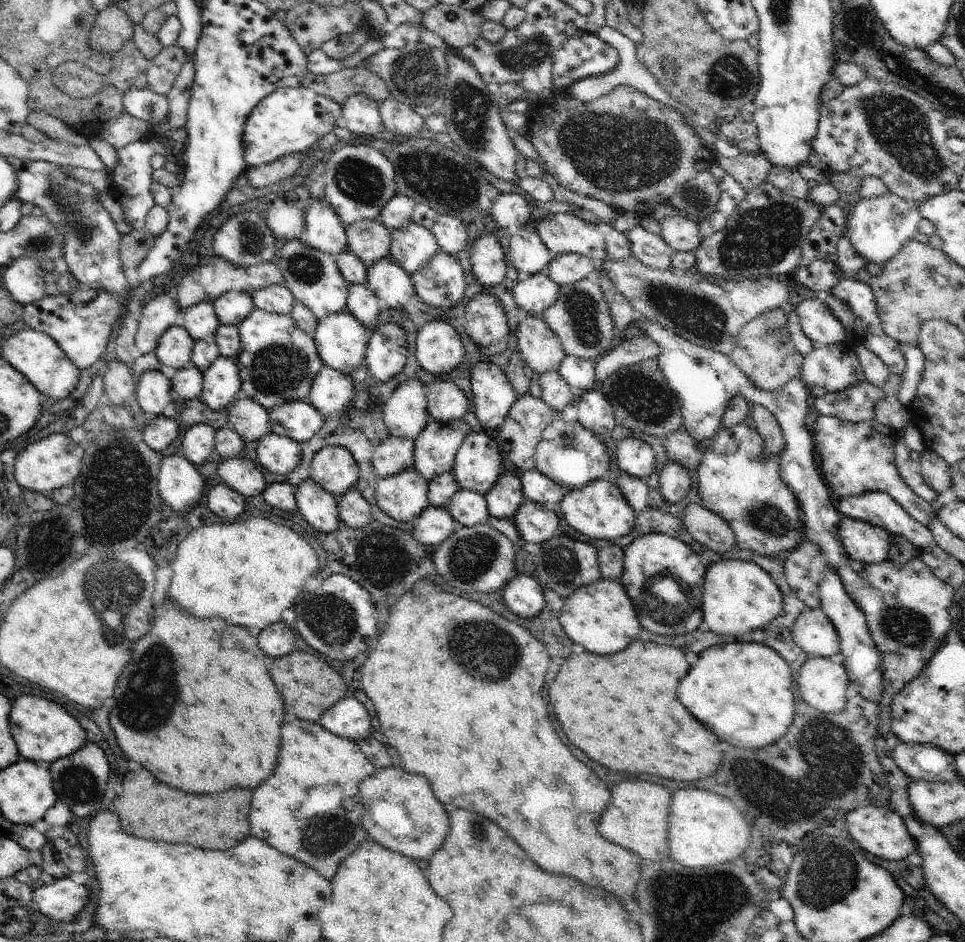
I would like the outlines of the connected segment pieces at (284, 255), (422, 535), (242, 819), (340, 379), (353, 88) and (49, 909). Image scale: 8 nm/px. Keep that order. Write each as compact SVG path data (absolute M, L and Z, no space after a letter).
M294 238L279 248L275 265L295 300L310 308L318 320L346 309L349 282L338 268L337 256L312 248L301 238Z
M428 506L420 516L417 516L412 536L420 544L438 547L459 528L447 507Z
M146 768L136 772L128 771L123 778L119 793L111 800L111 810L118 814L124 832L138 838L148 840L162 840L168 844L192 844L202 850L230 850L246 840L251 834L248 824L250 814L250 790L230 790L226 794L214 796L214 810L212 810L212 796L192 796L176 788L168 788L166 784L158 782Z
M322 366L315 376L308 403L314 404L327 418L341 417L346 406L354 396L355 383L350 374L334 370L330 366Z
M362 66L344 68L328 75L308 72L301 86L341 105L352 95L358 94L380 104L390 97L385 81Z
M70 877L56 879L53 884L39 883L34 890L38 910L54 920L74 920L89 902L90 890Z

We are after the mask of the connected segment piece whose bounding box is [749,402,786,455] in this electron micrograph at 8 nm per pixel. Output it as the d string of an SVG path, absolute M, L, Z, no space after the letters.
M754 402L751 406L749 422L756 427L765 444L765 454L778 454L786 446L780 423L765 406Z

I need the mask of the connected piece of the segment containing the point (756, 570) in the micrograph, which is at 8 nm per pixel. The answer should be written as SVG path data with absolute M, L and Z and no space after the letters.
M725 559L707 567L702 588L703 622L718 636L742 636L766 628L780 612L784 595L768 571L758 564L738 559Z

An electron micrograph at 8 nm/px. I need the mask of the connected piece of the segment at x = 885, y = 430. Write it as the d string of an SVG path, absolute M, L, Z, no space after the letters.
M819 415L813 422L815 454L820 456L820 470L826 484L840 498L860 496L864 492L887 492L914 520L925 527L937 518L937 506L914 494L896 468L894 454L897 437L894 430L880 424L876 419L856 424L836 417Z

